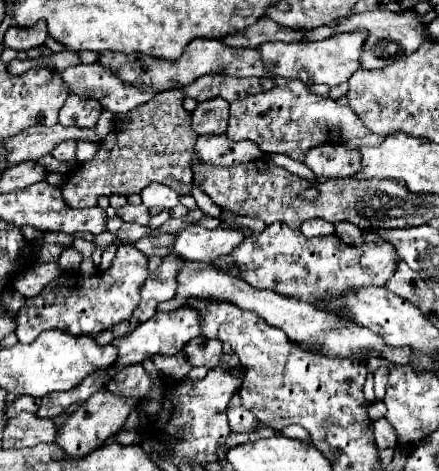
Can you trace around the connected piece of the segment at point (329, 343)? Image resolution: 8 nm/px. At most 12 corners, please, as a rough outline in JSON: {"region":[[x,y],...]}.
{"region":[[183,262],[169,312],[187,298],[233,300],[325,356],[383,354],[409,364],[367,328],[271,290],[257,290],[209,264]]}

